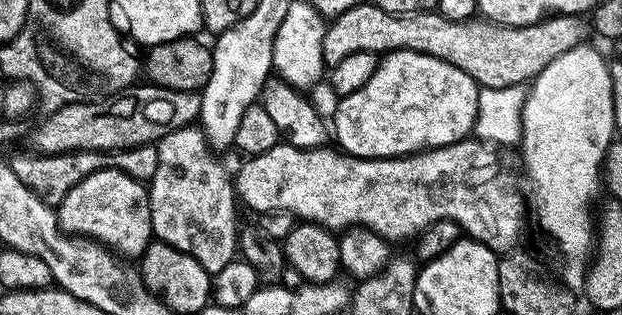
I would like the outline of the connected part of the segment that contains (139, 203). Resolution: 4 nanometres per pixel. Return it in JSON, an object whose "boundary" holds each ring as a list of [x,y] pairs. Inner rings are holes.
{"boundary":[[[99,170],[86,176],[82,184],[70,188],[66,200],[59,204],[58,221],[61,231],[73,236],[91,238],[93,242],[107,246],[120,256],[143,254],[154,238],[145,183],[139,178],[123,174],[121,170]]]}

